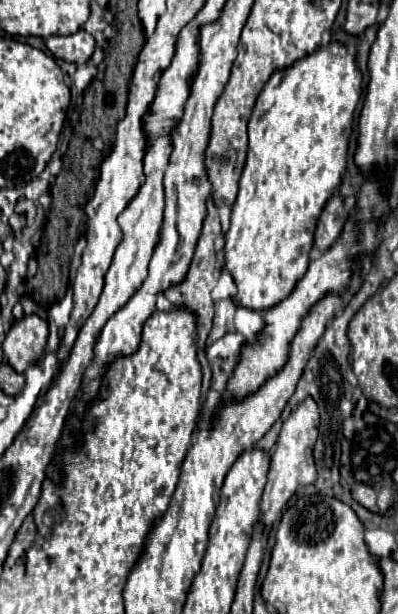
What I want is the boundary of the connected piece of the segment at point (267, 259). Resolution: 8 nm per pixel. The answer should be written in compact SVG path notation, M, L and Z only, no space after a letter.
M329 42L327 46L317 48L313 54L299 58L297 62L293 62L293 66L289 68L281 68L277 72L271 74L271 78L267 80L267 84L263 86L253 116L249 120L249 152L247 152L247 162L243 168L243 176L239 180L239 194L237 200L233 204L233 214L231 214L231 228L225 234L225 268L227 272L233 276L235 284L237 284L237 296L235 302L239 306L247 306L253 310L267 310L275 304L279 304L283 298L287 298L291 294L291 290L295 288L295 284L305 276L305 270L309 266L309 250L313 248L313 232L319 220L319 214L323 210L323 206L327 204L327 200L333 196L333 192L339 188L341 178L345 174L347 168L347 146L349 146L349 134L353 128L353 112L357 108L357 102L361 98L361 72L357 68L355 56L351 56L347 52L347 48L339 42Z

